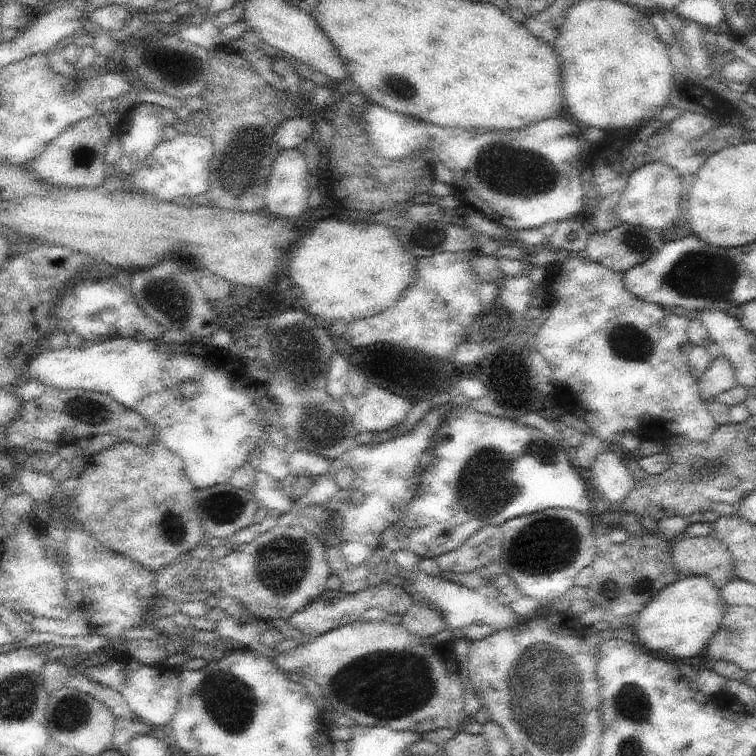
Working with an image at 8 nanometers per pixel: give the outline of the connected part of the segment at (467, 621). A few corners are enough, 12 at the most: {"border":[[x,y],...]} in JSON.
{"border":[[409,550],[391,558],[421,598],[443,612],[447,630],[475,622],[493,632],[513,628],[519,616],[463,584],[425,576]]}

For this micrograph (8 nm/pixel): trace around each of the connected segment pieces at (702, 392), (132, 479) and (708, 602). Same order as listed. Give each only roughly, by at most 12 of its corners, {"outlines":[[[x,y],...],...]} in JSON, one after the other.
{"outlines":[[[723,356],[697,380],[701,400],[711,404],[735,386],[733,368]],[[157,442],[85,458],[97,542],[159,572],[199,544],[195,486]],[[703,574],[657,592],[633,626],[651,654],[695,658],[727,606]]]}

